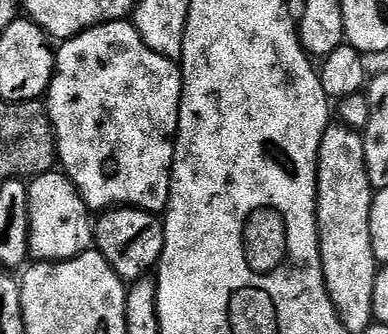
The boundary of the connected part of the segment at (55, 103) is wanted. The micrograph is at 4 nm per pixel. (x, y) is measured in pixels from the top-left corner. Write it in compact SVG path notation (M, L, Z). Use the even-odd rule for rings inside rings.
M128 19L97 24L56 49L53 81L47 93L47 120L55 141L56 163L77 187L86 208L97 214L121 207L164 213L169 205L169 183L173 181L173 141L180 105L180 67L148 48Z

